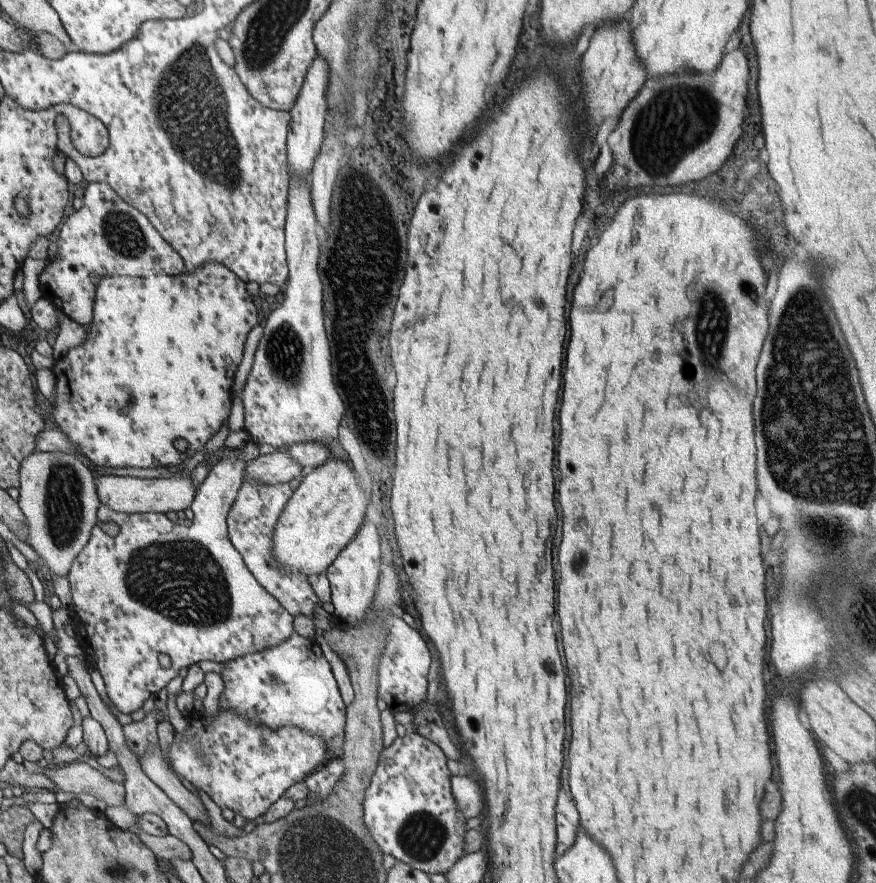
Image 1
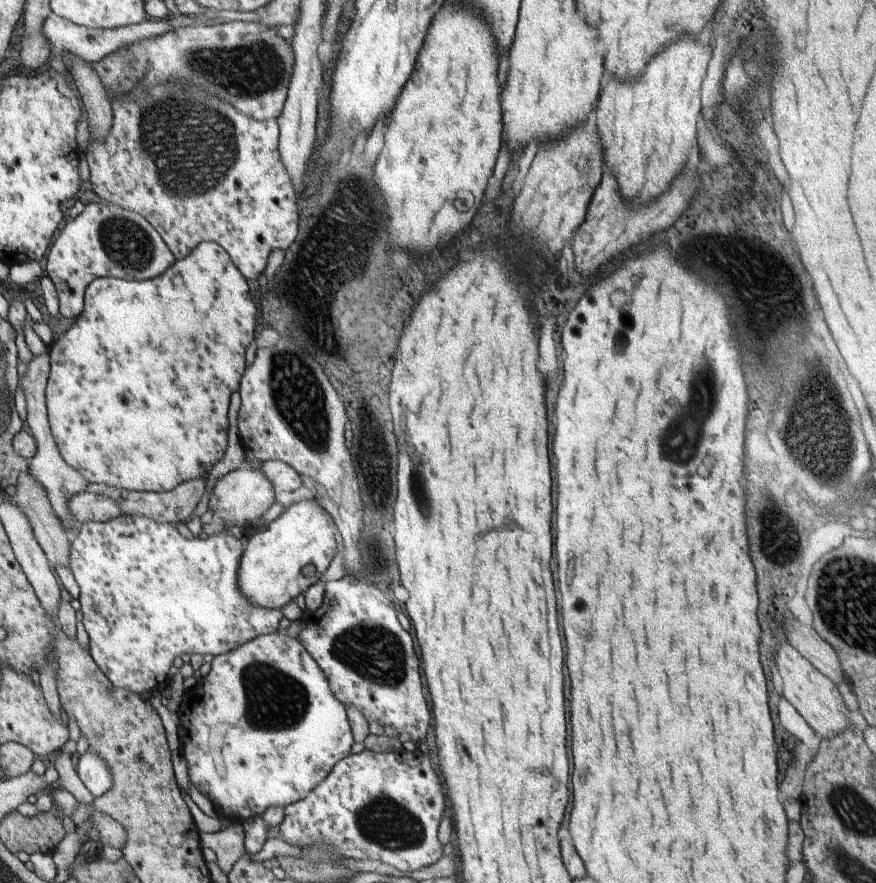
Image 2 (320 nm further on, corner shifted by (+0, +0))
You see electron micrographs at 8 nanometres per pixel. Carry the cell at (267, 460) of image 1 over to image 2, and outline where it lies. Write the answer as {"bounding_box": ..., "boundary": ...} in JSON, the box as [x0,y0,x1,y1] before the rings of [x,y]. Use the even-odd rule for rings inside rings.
{"bounding_box":[209,466,276,526],"boundary":[[[244,466],[218,479],[210,495],[209,509],[212,510],[215,521],[225,526],[248,524],[262,518],[276,501],[274,494],[272,483],[260,469],[252,470]]]}

